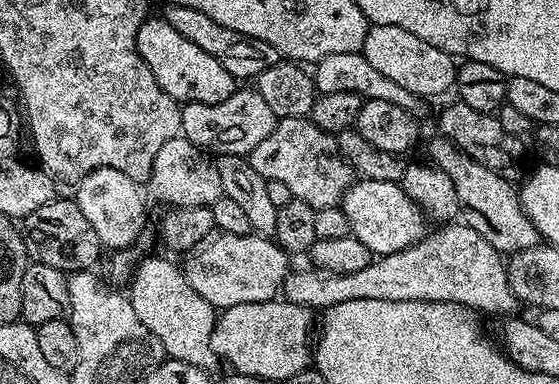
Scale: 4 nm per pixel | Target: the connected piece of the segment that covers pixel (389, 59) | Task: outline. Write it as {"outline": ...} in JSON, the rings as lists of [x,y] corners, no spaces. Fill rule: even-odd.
{"outline":[[[371,25],[360,53],[378,72],[384,73],[384,77],[419,97],[442,95],[455,86],[458,78],[455,56],[436,49],[436,45],[428,45],[428,41],[420,41],[416,33],[408,33],[408,29],[399,29],[396,25]]]}

